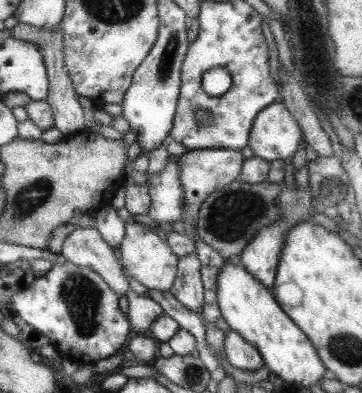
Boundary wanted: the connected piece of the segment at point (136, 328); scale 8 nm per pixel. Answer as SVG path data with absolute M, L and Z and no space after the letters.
M130 290L126 294L129 302L130 340L136 336L150 336L149 328L154 320L165 314L165 307L150 297L143 297Z

